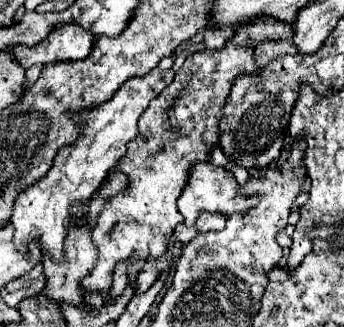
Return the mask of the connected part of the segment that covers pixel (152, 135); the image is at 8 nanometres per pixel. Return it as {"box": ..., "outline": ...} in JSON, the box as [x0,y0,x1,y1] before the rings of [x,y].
{"box":[83,44,257,300],"outline":[[[227,44],[221,50],[207,48],[185,58],[173,82],[149,104],[139,118],[139,136],[131,140],[127,154],[119,162],[119,168],[129,176],[129,186],[105,204],[91,230],[91,240],[97,248],[97,266],[83,278],[85,292],[99,290],[107,300],[113,268],[119,260],[127,260],[133,250],[149,252],[151,258],[157,258],[167,250],[173,228],[183,222],[175,202],[187,182],[189,166],[195,160],[207,160],[209,148],[217,146],[221,106],[225,104],[233,80],[257,70],[253,48],[233,44]]]}

